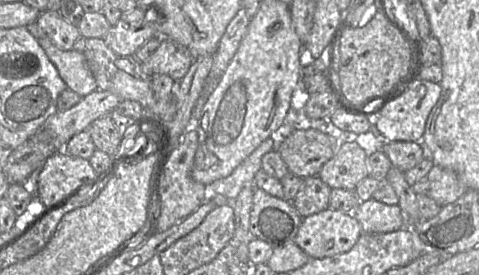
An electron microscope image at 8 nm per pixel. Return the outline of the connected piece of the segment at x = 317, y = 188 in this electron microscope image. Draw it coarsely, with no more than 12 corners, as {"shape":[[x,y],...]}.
{"shape":[[305,178],[292,204],[305,218],[329,207],[331,190]]}

